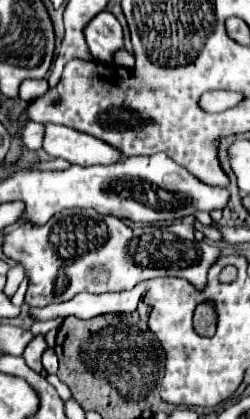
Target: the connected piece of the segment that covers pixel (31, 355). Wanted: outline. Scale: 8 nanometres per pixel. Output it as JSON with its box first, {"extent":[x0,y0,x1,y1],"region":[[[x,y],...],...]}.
{"extent":[22,335,48,373],"region":[[[36,335],[36,337],[28,343],[28,347],[26,347],[24,355],[22,355],[24,361],[26,361],[26,365],[28,365],[30,369],[42,373],[42,363],[40,363],[40,359],[42,359],[42,355],[44,355],[46,349],[48,349],[48,343],[46,343],[44,335]]]}

